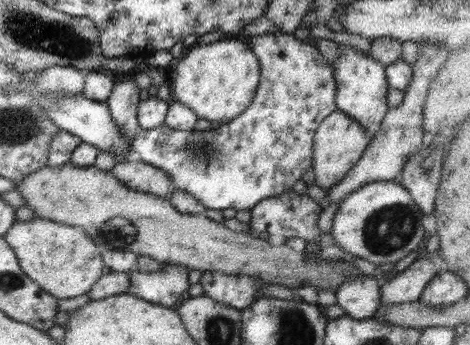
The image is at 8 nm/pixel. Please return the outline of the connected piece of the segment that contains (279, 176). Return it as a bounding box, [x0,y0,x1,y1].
[131,30,337,210]

